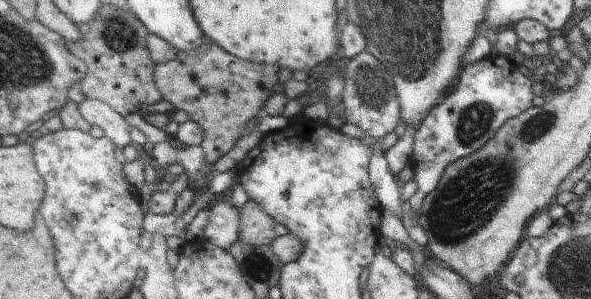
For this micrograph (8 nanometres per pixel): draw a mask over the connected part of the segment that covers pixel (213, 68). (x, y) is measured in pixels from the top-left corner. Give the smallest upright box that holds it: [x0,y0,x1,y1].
[154,36,286,164]

